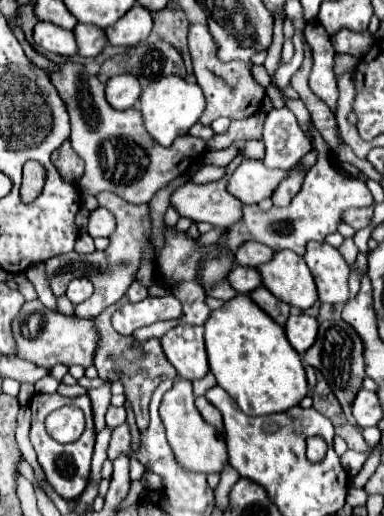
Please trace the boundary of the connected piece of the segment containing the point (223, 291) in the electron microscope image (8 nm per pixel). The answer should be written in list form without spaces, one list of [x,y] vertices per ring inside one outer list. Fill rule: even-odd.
[[[223,280],[223,282],[219,282],[217,286],[213,286],[213,290],[207,294],[207,296],[213,296],[213,298],[221,298],[221,300],[231,300],[231,298],[235,298],[237,296],[237,292],[227,284],[227,280]]]

